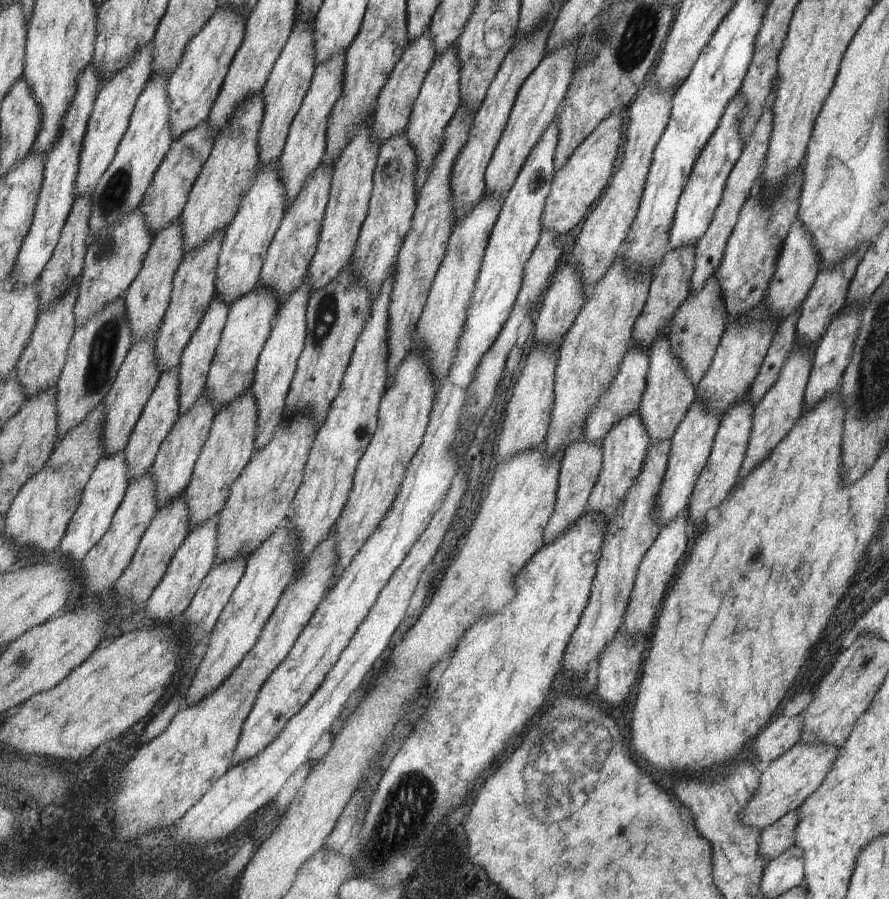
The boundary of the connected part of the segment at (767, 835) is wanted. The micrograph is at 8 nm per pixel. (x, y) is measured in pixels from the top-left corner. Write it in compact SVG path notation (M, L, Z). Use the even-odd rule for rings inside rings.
M786 812L773 824L760 830L759 852L767 860L775 858L794 844L794 830L798 821L798 812Z

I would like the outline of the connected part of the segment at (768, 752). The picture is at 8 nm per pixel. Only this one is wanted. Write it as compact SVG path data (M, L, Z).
M799 715L792 717L779 716L775 718L763 732L753 740L755 756L761 763L767 765L784 752L787 752L795 743L800 742L802 718Z

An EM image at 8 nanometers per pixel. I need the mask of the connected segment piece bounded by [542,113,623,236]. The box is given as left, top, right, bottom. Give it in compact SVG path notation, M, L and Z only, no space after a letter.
M616 113L608 116L597 130L577 147L568 163L554 176L552 191L547 198L542 219L545 229L557 231L563 236L566 232L571 232L575 226L579 226L579 220L587 218L591 206L603 196L603 190L606 190L611 176L615 174L615 162L618 162L621 144L623 132L621 120Z

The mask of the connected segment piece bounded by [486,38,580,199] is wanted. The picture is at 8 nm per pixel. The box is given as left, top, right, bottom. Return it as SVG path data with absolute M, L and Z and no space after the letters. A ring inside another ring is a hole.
M580 38L573 45L557 49L554 53L549 52L541 61L540 66L524 82L524 86L520 88L507 127L505 127L504 134L494 152L492 162L488 166L487 195L501 199L506 199L509 196L528 156L532 154L532 150L540 142L541 135L548 130L551 123L555 122L561 103L568 95L574 78L576 52L579 46Z

